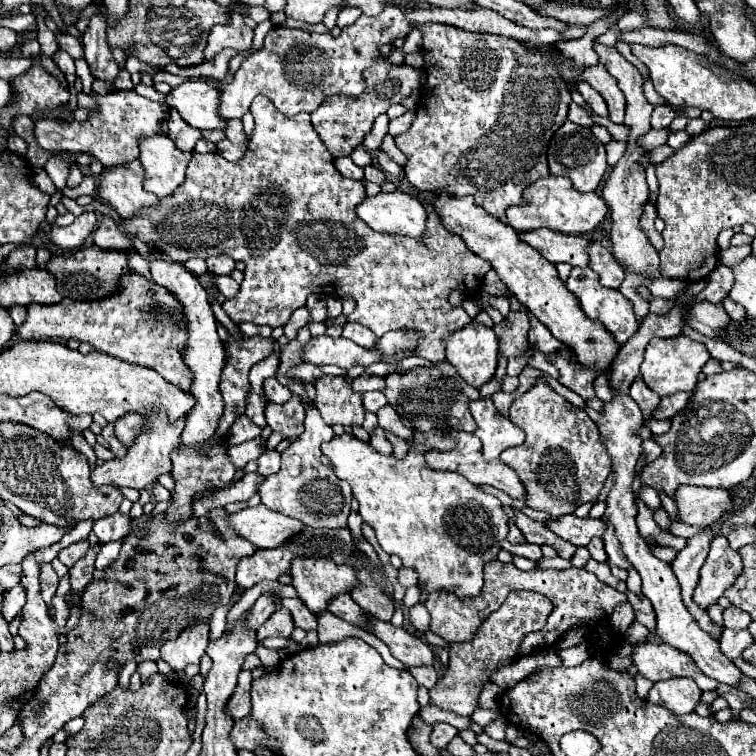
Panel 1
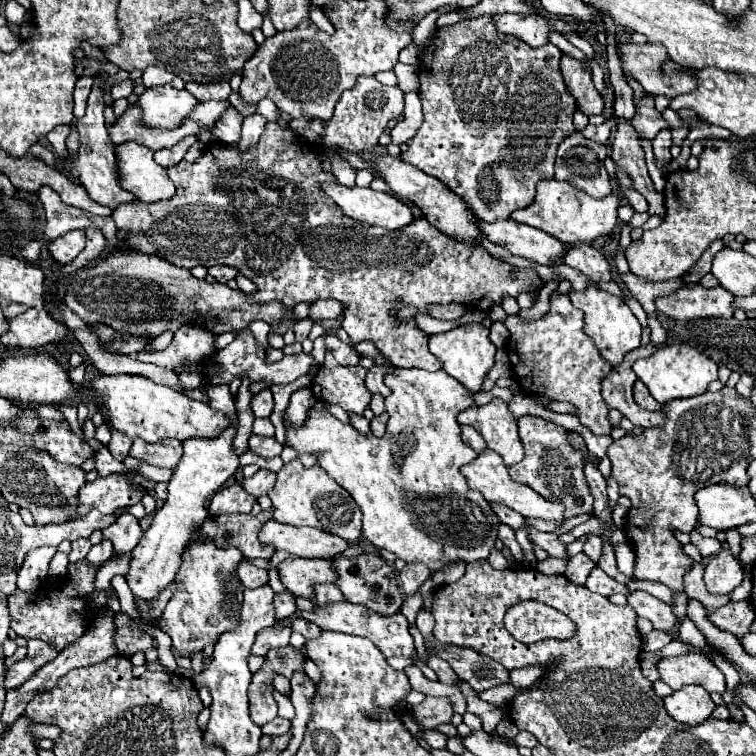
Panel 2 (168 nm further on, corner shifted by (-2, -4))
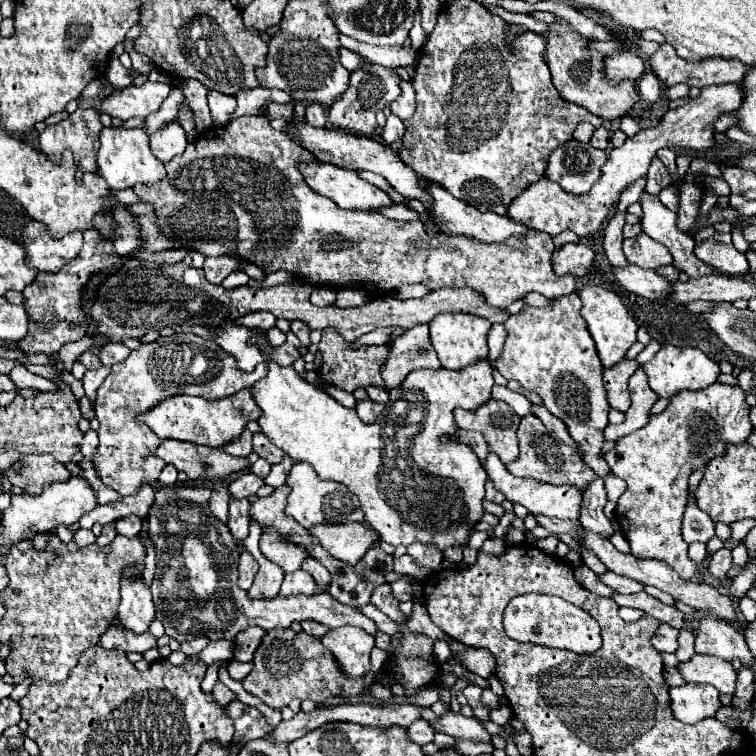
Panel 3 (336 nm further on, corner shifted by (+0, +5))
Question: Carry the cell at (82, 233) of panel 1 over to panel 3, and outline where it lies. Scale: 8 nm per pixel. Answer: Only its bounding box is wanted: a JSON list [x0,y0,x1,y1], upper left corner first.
[24,221,82,271]

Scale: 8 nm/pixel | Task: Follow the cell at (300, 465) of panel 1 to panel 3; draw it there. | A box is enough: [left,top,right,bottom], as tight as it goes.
[286,461,362,527]

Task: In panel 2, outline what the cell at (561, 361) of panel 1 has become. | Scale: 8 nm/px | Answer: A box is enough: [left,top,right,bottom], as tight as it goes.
[504,294,612,436]

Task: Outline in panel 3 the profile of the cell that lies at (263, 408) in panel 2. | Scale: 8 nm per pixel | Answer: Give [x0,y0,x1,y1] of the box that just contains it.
[136,389,260,447]

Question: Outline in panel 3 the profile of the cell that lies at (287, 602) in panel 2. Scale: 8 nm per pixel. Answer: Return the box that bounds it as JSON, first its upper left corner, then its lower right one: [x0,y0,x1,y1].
[280,569,326,597]

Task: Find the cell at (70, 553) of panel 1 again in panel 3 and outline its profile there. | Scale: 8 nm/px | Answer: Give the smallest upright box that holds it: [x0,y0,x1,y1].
[72,529,96,549]

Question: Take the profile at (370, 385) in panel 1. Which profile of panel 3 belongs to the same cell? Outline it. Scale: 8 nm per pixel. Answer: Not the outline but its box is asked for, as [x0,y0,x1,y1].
[380,325,440,389]

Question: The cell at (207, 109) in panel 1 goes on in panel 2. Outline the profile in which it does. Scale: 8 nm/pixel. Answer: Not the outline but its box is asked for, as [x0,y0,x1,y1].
[136,84,198,130]

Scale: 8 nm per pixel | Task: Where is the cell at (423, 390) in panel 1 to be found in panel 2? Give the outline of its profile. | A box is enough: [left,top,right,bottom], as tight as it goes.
[462,426,486,452]

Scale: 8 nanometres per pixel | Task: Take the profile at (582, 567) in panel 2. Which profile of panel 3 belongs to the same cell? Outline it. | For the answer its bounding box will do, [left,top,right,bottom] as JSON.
[580,547,606,573]

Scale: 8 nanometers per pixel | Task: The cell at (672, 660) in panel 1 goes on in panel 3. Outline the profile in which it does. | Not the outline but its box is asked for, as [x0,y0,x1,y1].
[678,655,736,693]

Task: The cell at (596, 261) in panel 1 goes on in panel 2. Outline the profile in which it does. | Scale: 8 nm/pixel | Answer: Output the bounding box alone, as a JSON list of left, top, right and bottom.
[564,244,612,282]

